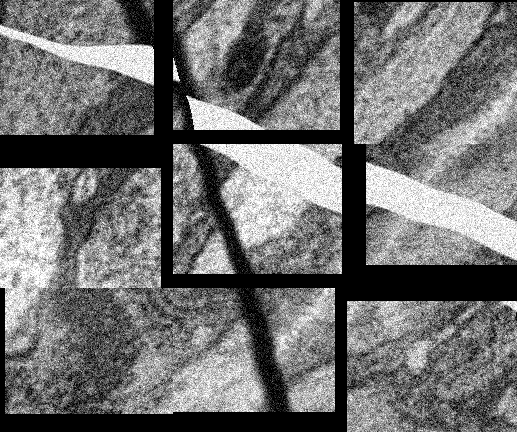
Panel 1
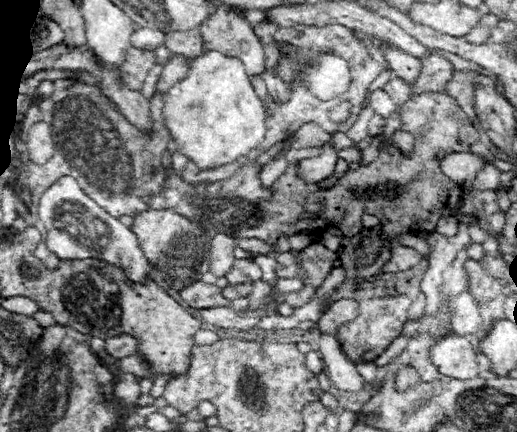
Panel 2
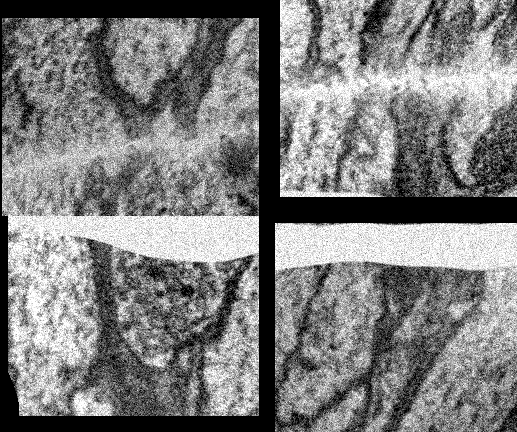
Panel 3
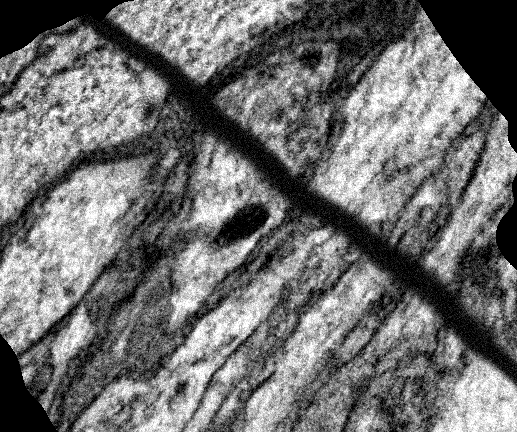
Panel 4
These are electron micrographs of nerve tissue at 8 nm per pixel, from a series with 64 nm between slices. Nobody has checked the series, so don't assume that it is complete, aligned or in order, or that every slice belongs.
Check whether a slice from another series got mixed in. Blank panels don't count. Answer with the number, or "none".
2

